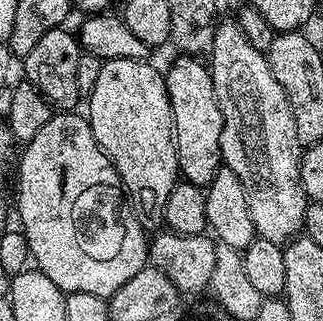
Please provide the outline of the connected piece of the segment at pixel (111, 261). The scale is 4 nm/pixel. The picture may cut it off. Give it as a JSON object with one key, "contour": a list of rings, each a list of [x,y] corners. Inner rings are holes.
{"contour":[[[79,111],[56,112],[22,149],[18,224],[29,243],[31,261],[49,275],[64,294],[84,293],[110,299],[148,264],[149,245],[123,191],[123,180],[97,143],[90,120],[84,114],[82,117]]]}

